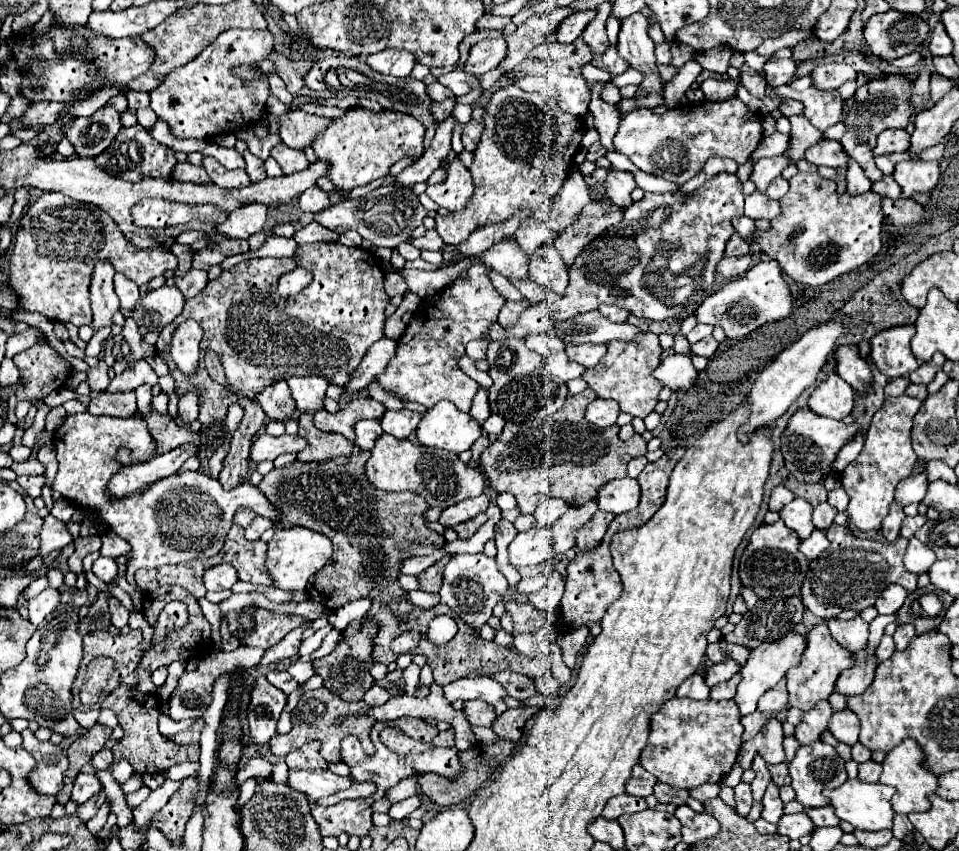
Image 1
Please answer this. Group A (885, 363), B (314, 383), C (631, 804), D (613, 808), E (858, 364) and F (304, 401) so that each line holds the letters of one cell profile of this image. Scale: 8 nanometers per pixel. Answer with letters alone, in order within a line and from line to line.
A
B F
C D
E

